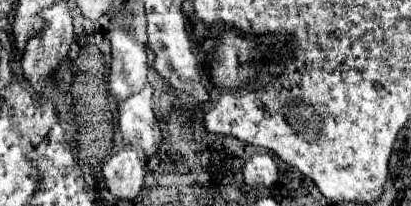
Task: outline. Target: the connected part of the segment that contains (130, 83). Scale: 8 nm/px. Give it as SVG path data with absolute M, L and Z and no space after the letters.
M121 28L109 30L109 36L111 36L111 54L113 54L111 74L109 74L109 92L117 102L121 102L121 98L129 98L129 96L141 92L143 86L147 84L147 54Z

